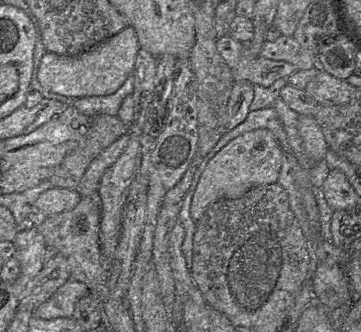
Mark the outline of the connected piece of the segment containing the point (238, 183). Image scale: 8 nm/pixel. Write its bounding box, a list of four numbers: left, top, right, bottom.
[191,129,281,222]

